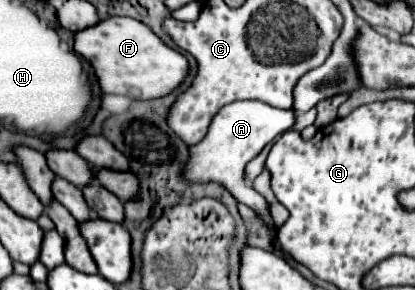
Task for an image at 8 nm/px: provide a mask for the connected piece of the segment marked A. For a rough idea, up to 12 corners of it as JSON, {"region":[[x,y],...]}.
{"region":[[264,101],[220,109],[190,147],[190,181],[218,181],[274,227],[244,165],[296,123]]}

